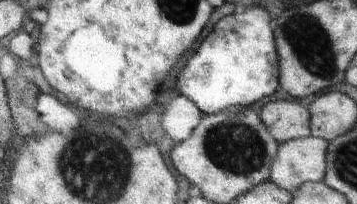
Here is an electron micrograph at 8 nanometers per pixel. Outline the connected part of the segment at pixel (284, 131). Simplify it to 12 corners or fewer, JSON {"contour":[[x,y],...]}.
{"contour":[[268,102],[260,116],[279,145],[310,136],[300,103]]}

